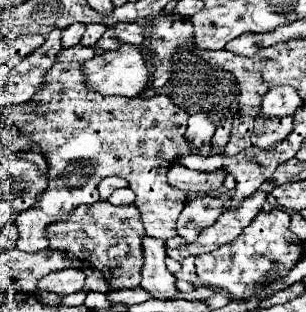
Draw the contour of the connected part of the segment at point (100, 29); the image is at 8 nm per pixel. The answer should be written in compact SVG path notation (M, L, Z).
M87 25L85 27L85 35L83 35L83 39L81 39L81 45L85 45L85 47L93 47L97 41L99 41L99 37L105 33L105 25Z

